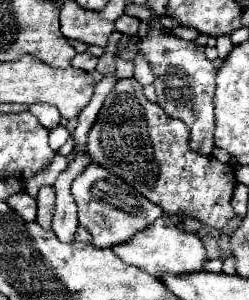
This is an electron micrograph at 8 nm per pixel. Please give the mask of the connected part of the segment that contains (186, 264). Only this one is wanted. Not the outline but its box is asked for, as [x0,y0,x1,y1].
[113,216,209,278]

